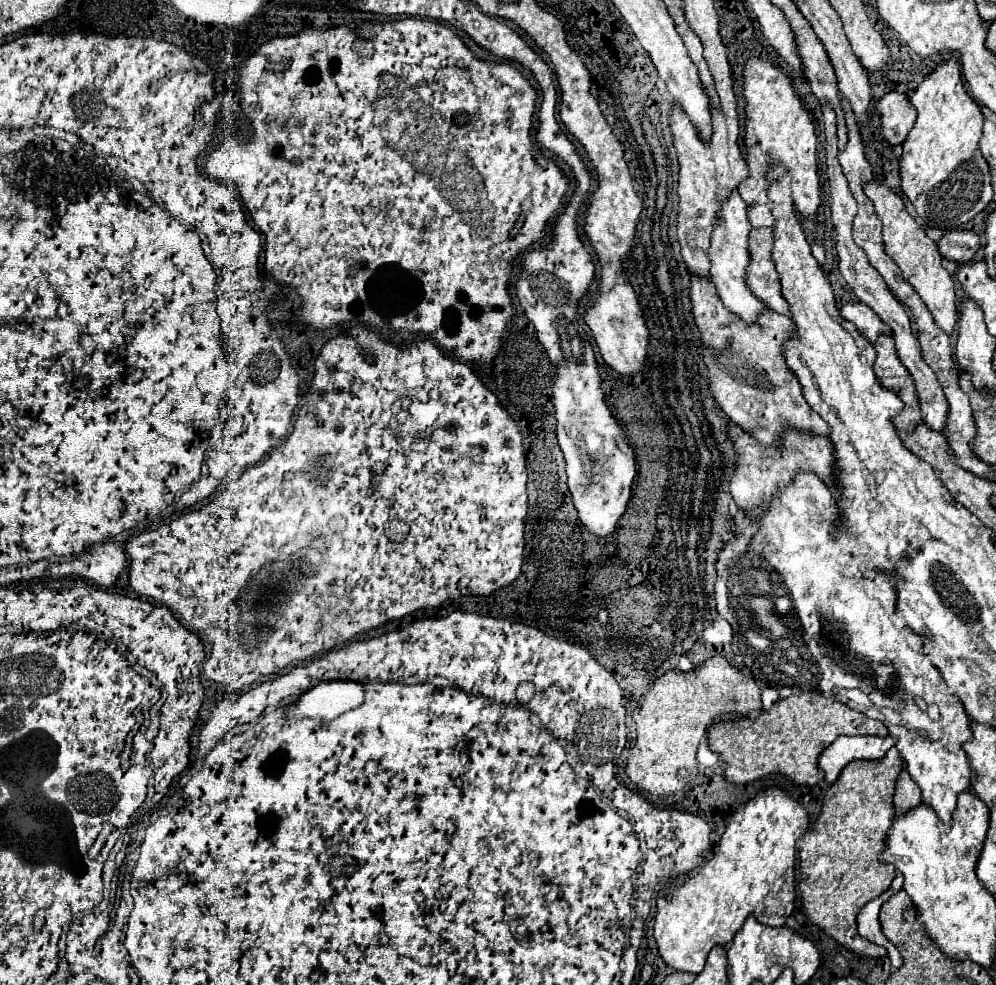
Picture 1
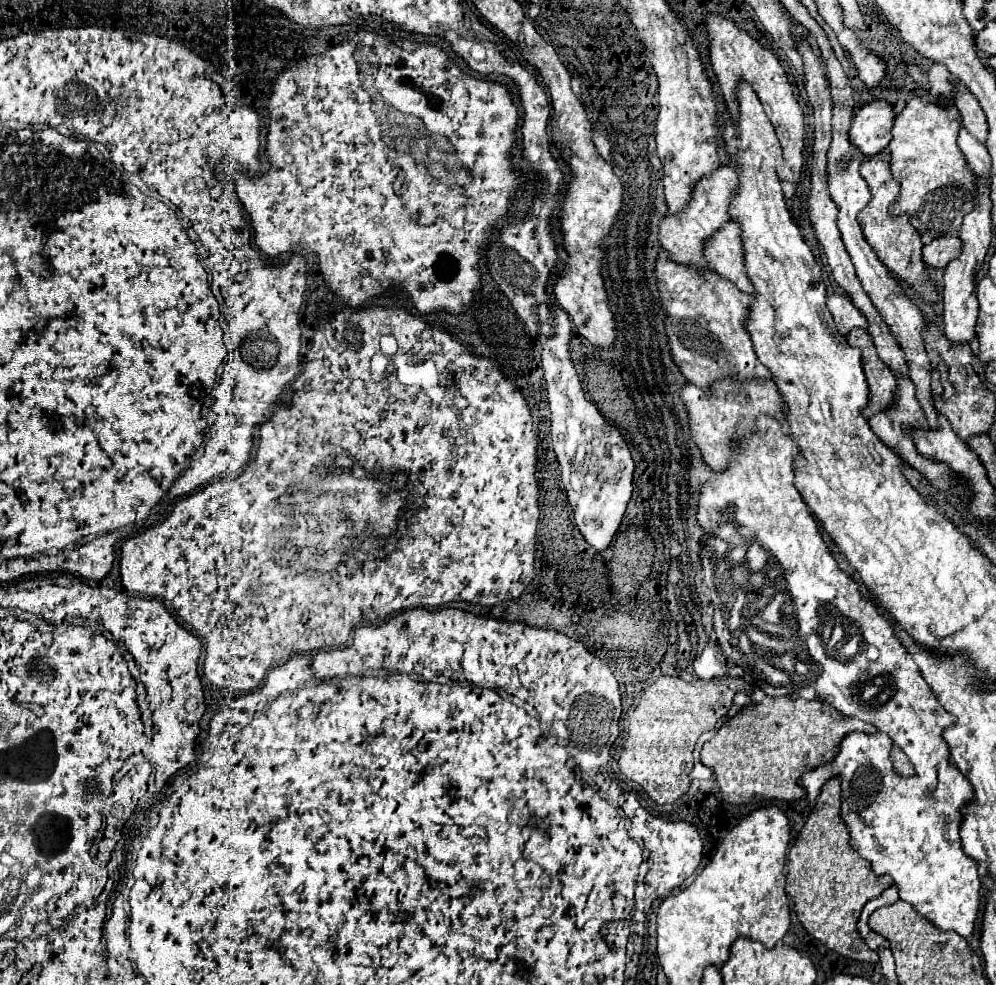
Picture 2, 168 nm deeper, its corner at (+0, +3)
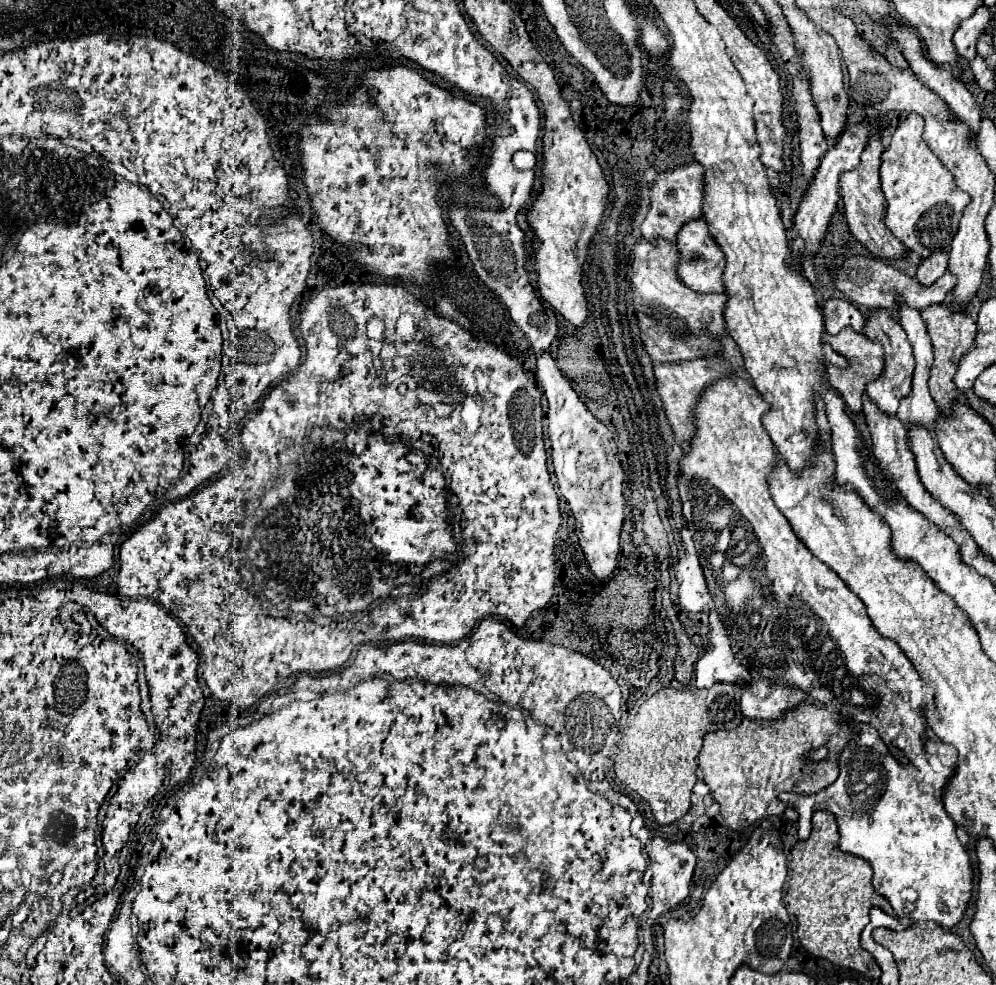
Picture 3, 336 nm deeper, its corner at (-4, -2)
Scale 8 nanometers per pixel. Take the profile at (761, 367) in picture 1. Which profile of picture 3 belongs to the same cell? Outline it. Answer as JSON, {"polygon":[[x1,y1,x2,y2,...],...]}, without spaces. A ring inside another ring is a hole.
{"polygon":[[640,238,630,256,628,256,628,280,632,286,632,292,628,294,628,302,634,306,634,314,640,326,640,340,650,354,652,360,658,362,680,362,680,360,696,360,698,356,714,356,720,350,720,338,718,334,726,334,722,308,728,300,726,294,698,294,690,288,686,288,676,278,676,262,678,262,678,250,672,248,666,240,658,240,658,244,650,244,648,240]]}

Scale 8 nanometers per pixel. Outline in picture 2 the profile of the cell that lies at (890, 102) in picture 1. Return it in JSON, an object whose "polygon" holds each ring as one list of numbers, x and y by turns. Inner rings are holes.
{"polygon":[[874,99,856,113,850,127,850,141,866,157,872,157,888,147,892,139,890,135,892,125,894,125,894,107,884,99]]}

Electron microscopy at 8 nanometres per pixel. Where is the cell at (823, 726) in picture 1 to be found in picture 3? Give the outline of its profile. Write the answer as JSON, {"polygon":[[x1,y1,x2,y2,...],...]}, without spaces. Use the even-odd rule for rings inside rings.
{"polygon":[[810,704,788,712,780,720,744,718,734,730,706,734,696,762,702,780,710,786,710,794,720,806,722,824,740,832,766,816,780,816,788,822,798,820,798,814,776,796,780,792,816,794,830,786,838,778,838,754,850,738,852,728,836,712],[822,744,830,746,830,758,808,766,806,754]]}

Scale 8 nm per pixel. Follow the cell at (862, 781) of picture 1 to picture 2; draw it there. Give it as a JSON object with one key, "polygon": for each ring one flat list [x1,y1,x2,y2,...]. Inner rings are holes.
{"polygon":[[832,777,798,833,790,853,788,853,788,873,786,873,786,893,794,905,794,911,806,931,822,941,836,953,856,959,856,961,878,961,876,951,872,951,856,929,862,907,878,897,884,889,892,885,890,875,872,875,872,865,858,855,850,845,850,831,840,819,840,779]]}

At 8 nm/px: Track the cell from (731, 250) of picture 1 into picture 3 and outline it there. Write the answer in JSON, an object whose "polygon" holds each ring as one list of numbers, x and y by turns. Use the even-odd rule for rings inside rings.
{"polygon":[[698,162,674,166,668,170,660,170,650,188,650,206,644,222,640,224,640,232,646,240,656,244,656,238,664,238,670,244,676,244,676,232,688,220,702,216,702,196,704,196,704,168]]}

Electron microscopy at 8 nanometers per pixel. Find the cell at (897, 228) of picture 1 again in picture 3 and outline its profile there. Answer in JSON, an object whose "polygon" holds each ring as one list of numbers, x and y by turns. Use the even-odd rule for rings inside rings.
{"polygon":[[872,136,860,156,860,164,850,172,842,172,838,190,840,190,842,204,844,204,844,218,848,222,850,232,854,234,854,238,860,244,864,244,878,258,900,258,900,254,904,254,906,248,884,224,886,198,880,188,880,156,882,156,882,152,884,152,884,146,882,146,880,138]]}

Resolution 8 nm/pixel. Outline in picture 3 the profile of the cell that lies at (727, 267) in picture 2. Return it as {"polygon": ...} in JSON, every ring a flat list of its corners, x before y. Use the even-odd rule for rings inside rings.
{"polygon":[[690,220,688,224,684,224,684,228,680,228,676,238,678,238,676,248,680,252,680,260,676,262,676,274,680,276,680,282,684,282,684,286,688,286,696,292,704,292,704,294,724,292,724,284,722,284,724,252,716,246,714,238,708,234,706,222]]}

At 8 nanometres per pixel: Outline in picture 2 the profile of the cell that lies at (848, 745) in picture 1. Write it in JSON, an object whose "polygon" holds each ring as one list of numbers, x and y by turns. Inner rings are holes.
{"polygon":[[850,733,840,741,840,751,826,767,806,771,800,785,808,779,830,779,838,775,842,781,842,819,850,827,852,847,872,863,876,875,892,875,898,885,900,899,910,903,922,917,930,919,944,931,956,931,970,939,980,909,980,877,978,865,966,857,960,843,962,807,974,799,972,785,954,767,940,771,936,791,918,787,918,779,898,777,890,761,892,739,884,733]]}

